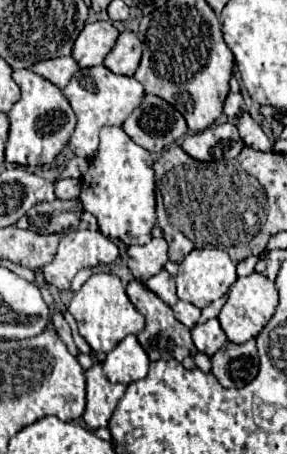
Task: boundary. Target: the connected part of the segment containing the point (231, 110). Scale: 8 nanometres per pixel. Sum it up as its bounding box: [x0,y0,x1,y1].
[223,93,243,119]

